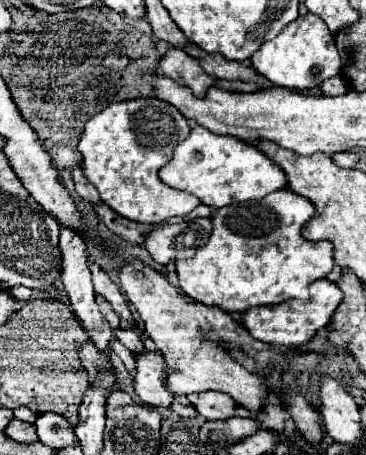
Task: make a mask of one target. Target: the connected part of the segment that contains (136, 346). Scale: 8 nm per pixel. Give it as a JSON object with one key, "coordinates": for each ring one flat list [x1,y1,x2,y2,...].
{"coordinates":[[117,329,115,335,117,335,117,339,119,339,133,355,137,355,137,353,147,353,147,349,145,349,139,333,135,333,133,329]]}

